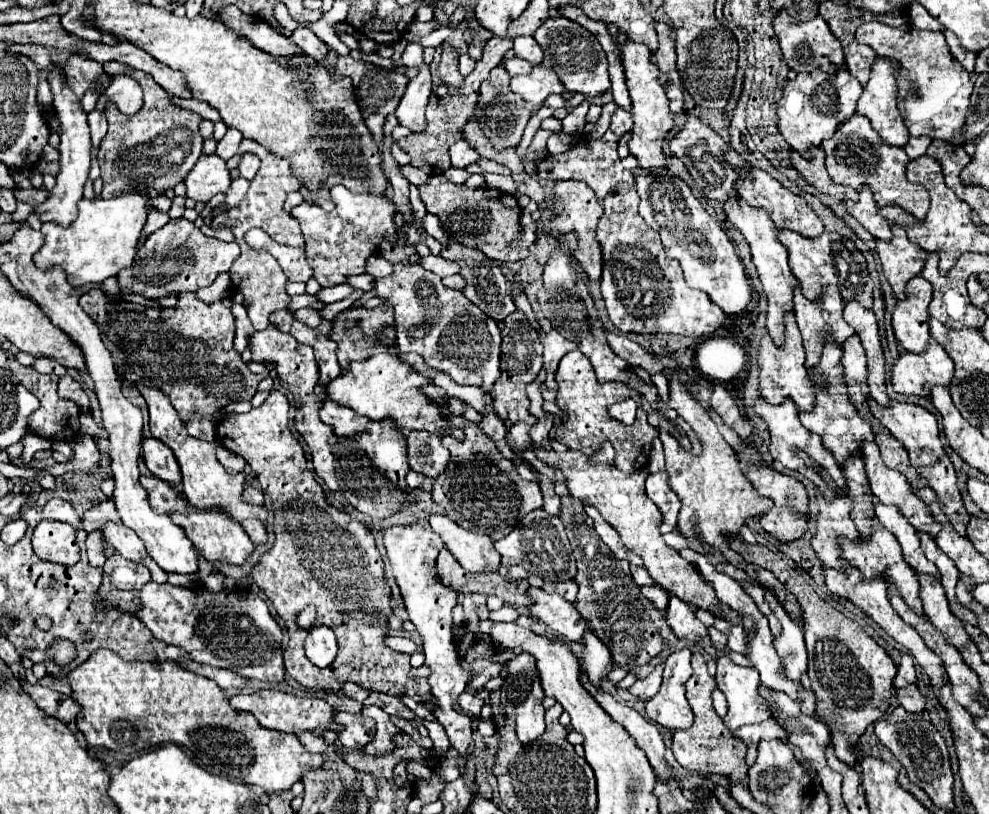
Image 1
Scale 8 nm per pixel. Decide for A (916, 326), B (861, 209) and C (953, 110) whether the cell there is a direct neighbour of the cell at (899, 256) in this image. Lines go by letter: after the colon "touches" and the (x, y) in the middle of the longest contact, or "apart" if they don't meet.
A: touches (905, 287)
B: touches (890, 238)
C: apart

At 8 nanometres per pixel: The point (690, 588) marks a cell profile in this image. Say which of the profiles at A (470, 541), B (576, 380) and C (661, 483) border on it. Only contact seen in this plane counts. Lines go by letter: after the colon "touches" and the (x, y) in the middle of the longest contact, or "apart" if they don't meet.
A: apart
B: touches (612, 460)
C: touches (654, 503)

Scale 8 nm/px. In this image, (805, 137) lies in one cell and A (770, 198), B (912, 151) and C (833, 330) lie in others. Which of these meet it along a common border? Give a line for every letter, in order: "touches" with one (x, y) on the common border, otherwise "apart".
A: apart
B: apart
C: apart

